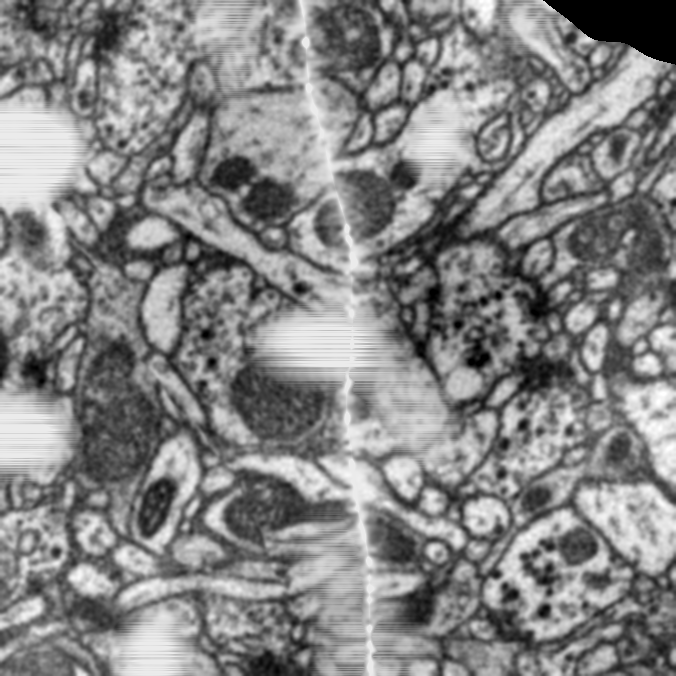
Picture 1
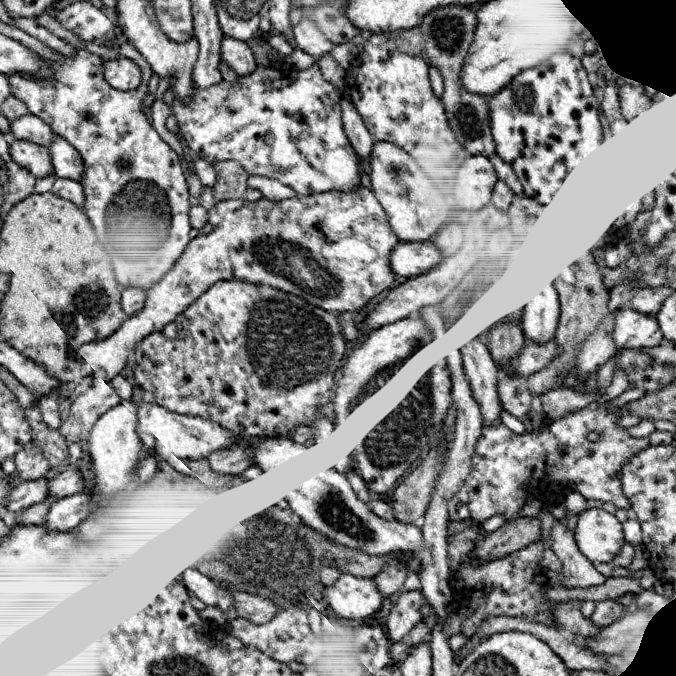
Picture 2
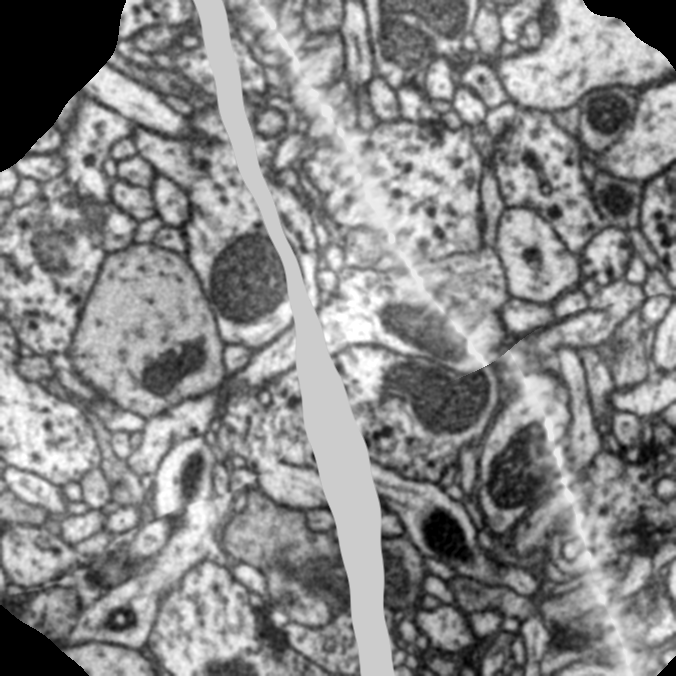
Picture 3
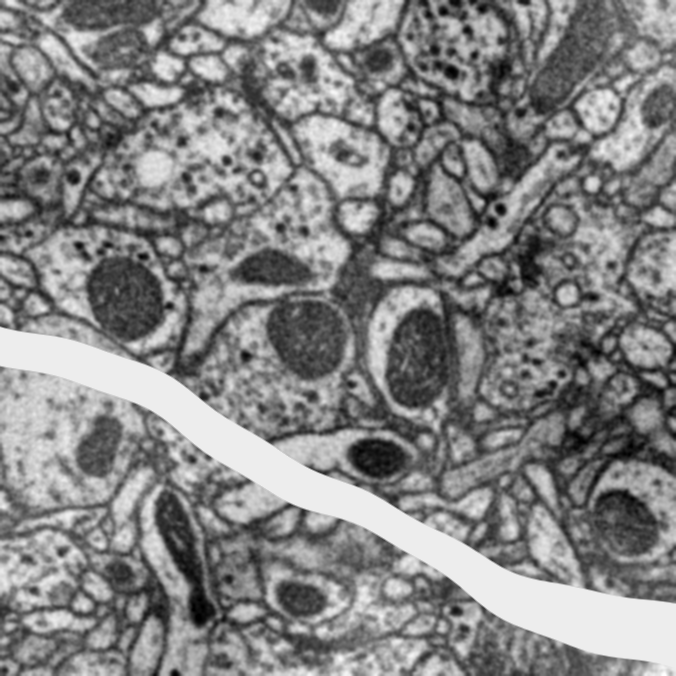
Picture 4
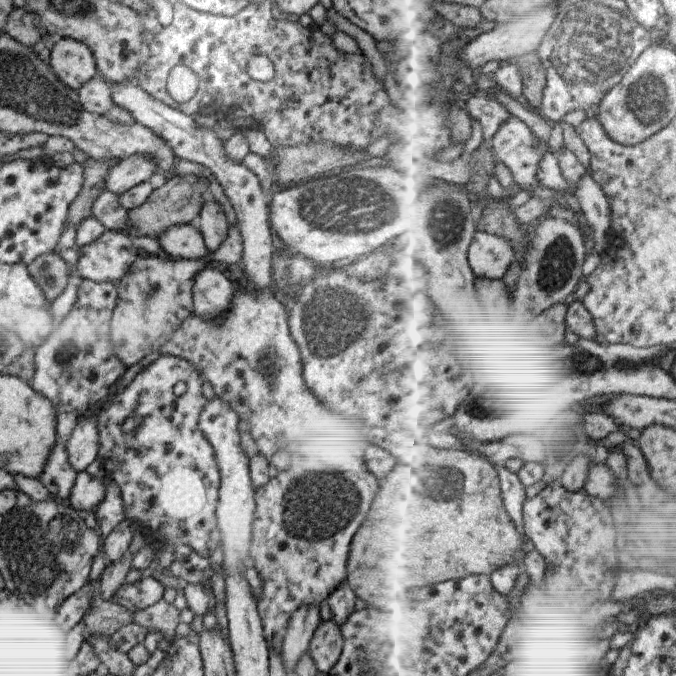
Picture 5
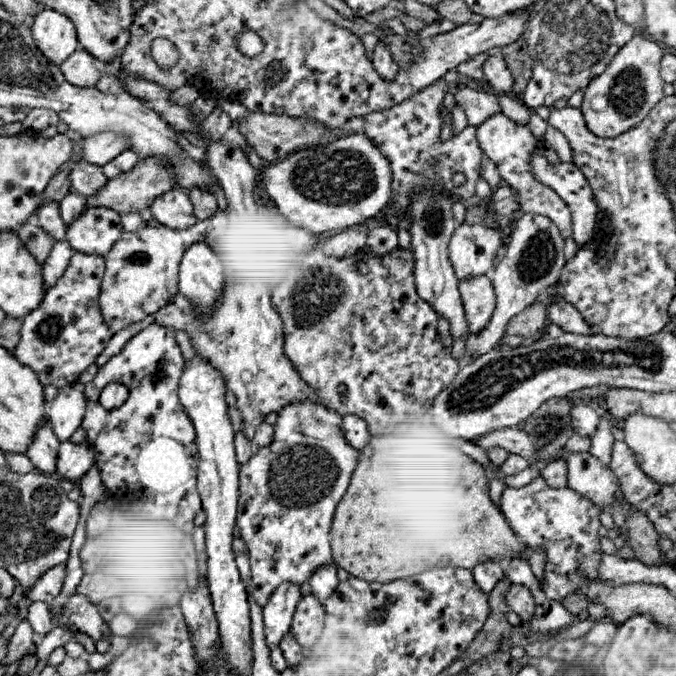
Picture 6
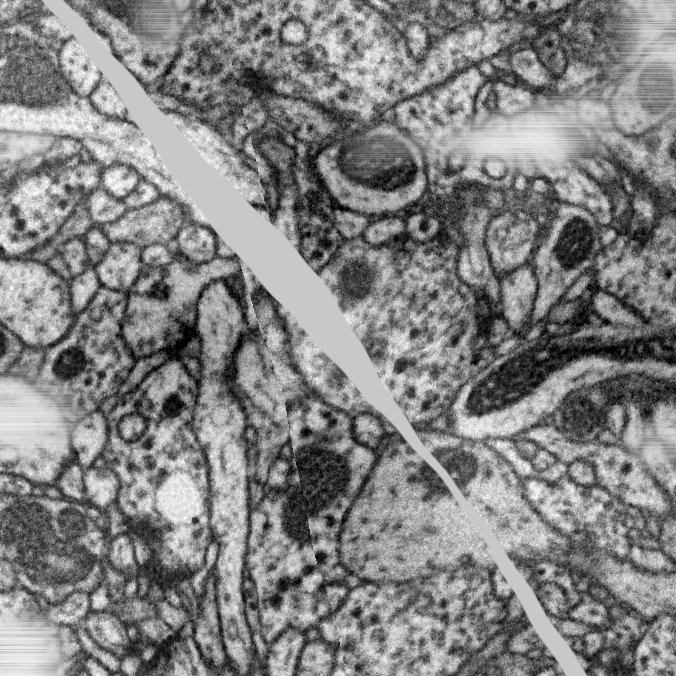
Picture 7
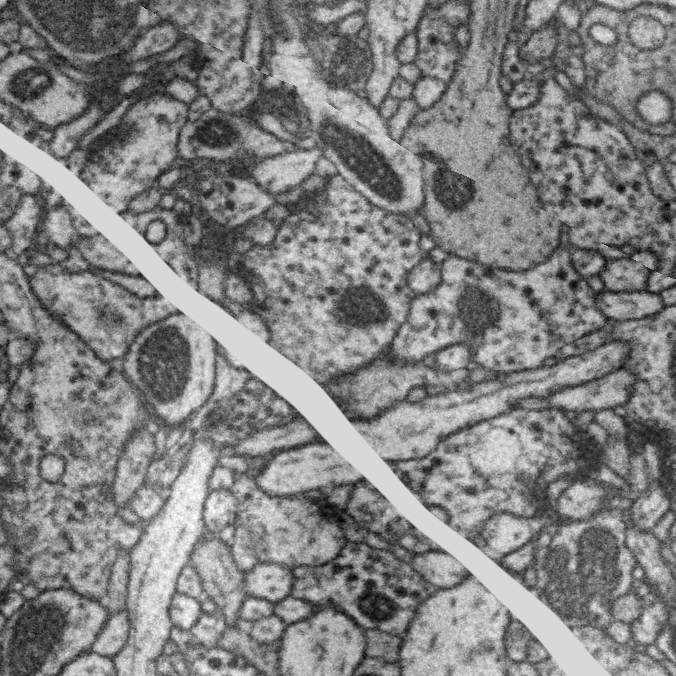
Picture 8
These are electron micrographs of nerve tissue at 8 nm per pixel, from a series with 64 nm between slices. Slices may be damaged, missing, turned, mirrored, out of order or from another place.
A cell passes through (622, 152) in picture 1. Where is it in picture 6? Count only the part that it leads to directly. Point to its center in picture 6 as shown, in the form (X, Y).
(99, 586)

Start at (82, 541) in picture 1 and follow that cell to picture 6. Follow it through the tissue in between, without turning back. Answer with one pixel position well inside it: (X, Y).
(502, 141)

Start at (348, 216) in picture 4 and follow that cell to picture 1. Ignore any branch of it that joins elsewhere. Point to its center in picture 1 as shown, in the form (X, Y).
(403, 473)

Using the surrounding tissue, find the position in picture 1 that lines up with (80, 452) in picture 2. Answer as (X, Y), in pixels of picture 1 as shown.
(129, 206)

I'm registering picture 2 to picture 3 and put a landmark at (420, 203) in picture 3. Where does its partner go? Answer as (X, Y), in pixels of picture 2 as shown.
(288, 142)

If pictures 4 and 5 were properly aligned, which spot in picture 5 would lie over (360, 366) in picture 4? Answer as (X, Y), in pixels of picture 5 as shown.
(353, 262)

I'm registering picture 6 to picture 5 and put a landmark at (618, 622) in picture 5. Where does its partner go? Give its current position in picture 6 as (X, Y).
(600, 614)

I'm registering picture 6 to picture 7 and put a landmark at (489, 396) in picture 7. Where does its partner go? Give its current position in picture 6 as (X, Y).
(461, 403)

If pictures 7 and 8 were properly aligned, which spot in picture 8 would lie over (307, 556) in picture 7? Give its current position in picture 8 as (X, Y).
(521, 308)

